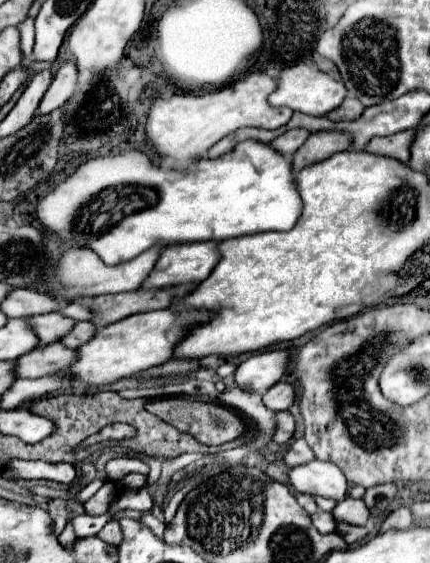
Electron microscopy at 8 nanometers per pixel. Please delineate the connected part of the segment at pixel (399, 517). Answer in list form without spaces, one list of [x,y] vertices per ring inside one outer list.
[[[400,507],[386,517],[386,521],[380,527],[380,533],[386,533],[390,529],[410,529],[412,525],[414,525],[414,519],[410,515],[410,507]]]

